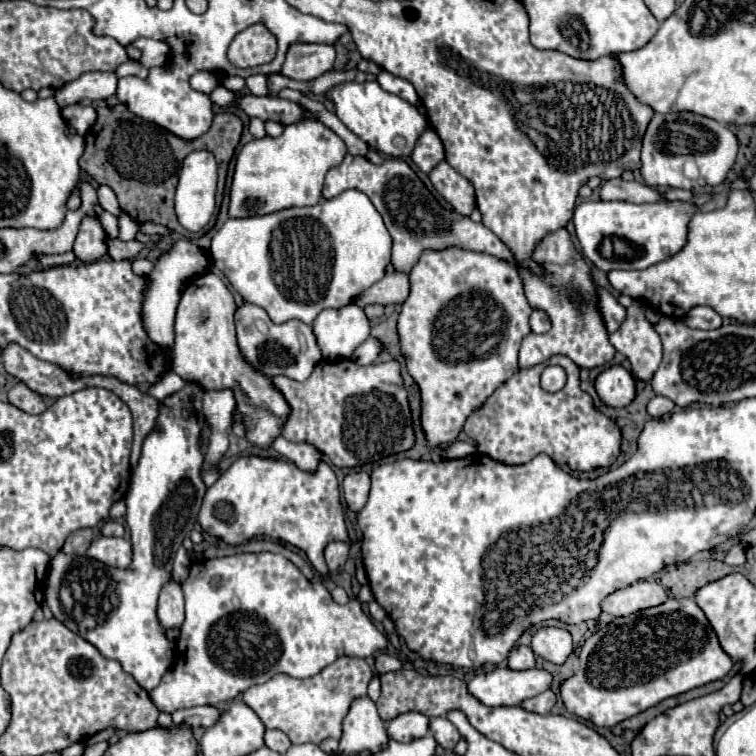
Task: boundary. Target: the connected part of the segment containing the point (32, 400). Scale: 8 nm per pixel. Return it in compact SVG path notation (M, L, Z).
M23 382L15 384L11 390L9 390L9 402L29 414L41 414L45 410L45 402L43 398L33 392L31 388L27 388Z

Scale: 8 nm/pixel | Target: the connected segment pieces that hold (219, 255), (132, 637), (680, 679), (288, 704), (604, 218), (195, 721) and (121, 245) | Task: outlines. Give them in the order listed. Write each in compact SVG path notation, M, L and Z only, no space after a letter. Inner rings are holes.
M345 190L339 196L331 198L331 200L319 200L319 204L315 206L305 206L305 208L287 208L281 212L273 212L267 216L251 216L251 218L229 218L221 230L217 230L217 238L213 236L211 240L211 256L215 266L227 276L229 284L243 296L245 302L261 306L269 318L277 324L285 324L287 320L301 320L305 324L311 324L315 320L315 316L321 310L327 308L341 308L347 306L359 292L367 290L369 286L373 286L375 282L379 282L385 276L385 268L389 266L389 258L391 258L391 236L383 224L381 214L375 210L375 206L371 204L371 200L359 192L359 190Z
M195 384L185 386L177 394L167 396L159 402L159 416L155 428L147 434L141 448L141 458L131 476L131 488L127 492L127 526L133 542L133 564L127 570L105 566L89 556L69 556L59 552L49 562L49 574L45 578L45 604L57 620L61 620L69 630L91 642L105 658L119 660L123 670L135 678L135 682L151 692L159 686L163 674L171 664L171 642L165 638L165 632L157 620L157 598L161 586L169 580L175 546L191 532L195 524L197 510L201 506L203 494L207 490L201 472L205 464L205 452L201 446L201 428L203 428L203 390Z
M667 598L661 606L653 606L641 612L635 612L631 616L615 618L605 628L597 630L591 638L585 640L581 652L579 652L579 670L561 686L561 698L565 708L569 708L571 714L577 714L579 718L591 720L595 726L615 726L623 722L625 718L631 718L655 704L659 704L665 698L679 696L687 690L699 688L703 684L721 680L729 674L733 668L733 660L723 652L719 646L719 640L707 622L705 614L701 612L689 612L687 628L681 626L679 616L679 600Z
M341 656L317 676L305 680L277 674L263 684L251 686L243 692L243 702L255 710L267 728L285 732L293 744L321 744L325 738L341 738L341 722L349 712L351 702L367 694L367 684L371 678L373 672L363 658Z
M589 200L575 208L573 222L583 256L599 270L645 270L671 258L685 246L689 220L695 212L699 212L699 206L685 200L659 200L649 204Z
M195 706L195 708L189 708L189 710L175 710L171 714L173 718L173 724L179 726L179 724L187 724L191 728L209 728L213 726L213 722L217 722L221 710L219 708L213 708L213 706Z
M117 238L107 240L107 254L113 260L133 260L141 252L141 248L143 248L143 244L137 240L131 240L131 242L123 242Z

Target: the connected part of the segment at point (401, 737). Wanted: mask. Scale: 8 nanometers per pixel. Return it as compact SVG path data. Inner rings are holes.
M405 712L387 722L387 734L397 742L411 742L429 734L429 718L419 712Z

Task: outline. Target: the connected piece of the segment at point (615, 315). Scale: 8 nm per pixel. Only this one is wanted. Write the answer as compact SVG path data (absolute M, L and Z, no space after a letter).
M599 288L599 310L603 314L603 320L605 320L605 326L609 332L617 330L621 326L621 322L625 320L625 314L627 314L625 306L621 306L617 302L617 298L603 288Z

